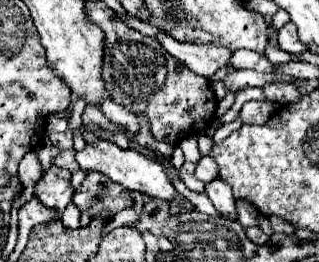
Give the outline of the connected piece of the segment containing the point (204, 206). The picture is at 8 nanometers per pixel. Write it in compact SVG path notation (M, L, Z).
M166 167L166 173L170 173L170 177L174 179L174 187L178 187L178 191L182 191L182 195L194 205L194 209L196 211L200 211L200 213L208 213L208 215L220 215L218 211L216 211L216 207L208 201L208 197L204 195L204 193L194 193L194 191L190 191L190 189L186 189L184 187L184 183L180 181L180 179L176 179L174 177L174 173L172 173L172 169L170 167Z

